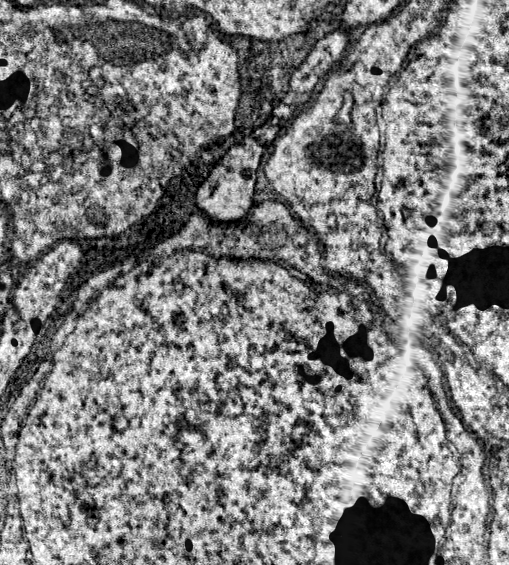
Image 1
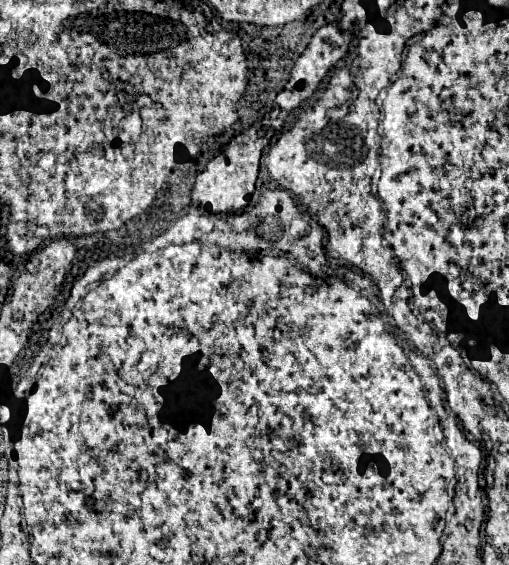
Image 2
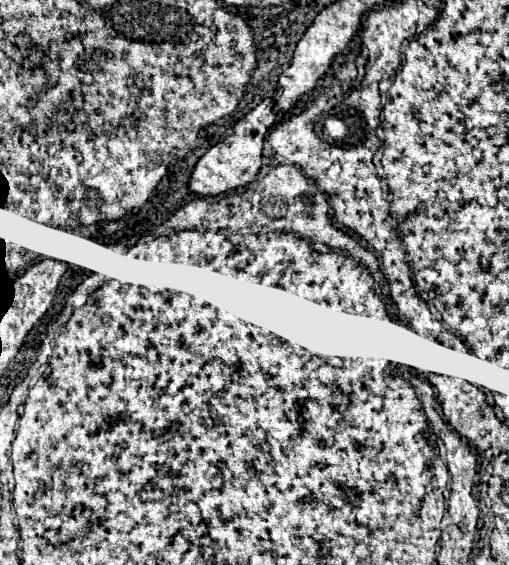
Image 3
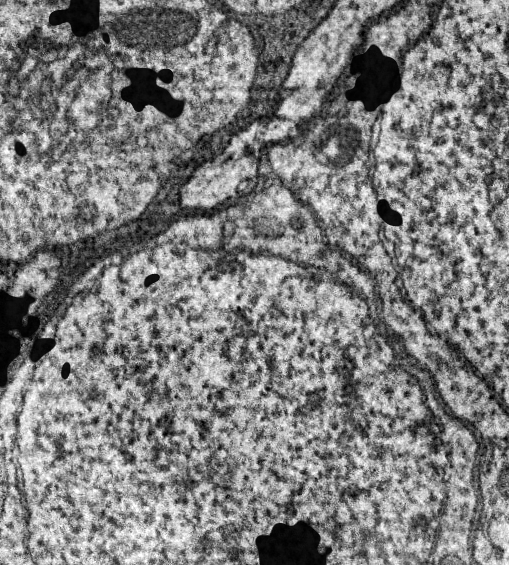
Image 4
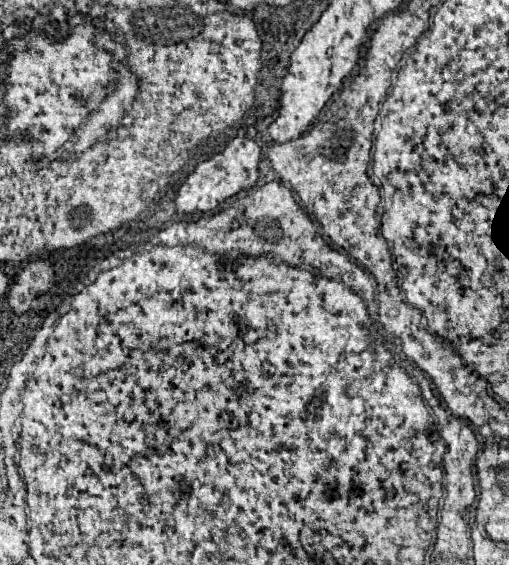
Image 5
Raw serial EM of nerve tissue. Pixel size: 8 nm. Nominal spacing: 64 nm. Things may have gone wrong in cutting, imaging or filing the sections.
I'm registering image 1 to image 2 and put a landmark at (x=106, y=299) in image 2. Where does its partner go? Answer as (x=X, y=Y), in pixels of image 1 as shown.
(x=104, y=306)

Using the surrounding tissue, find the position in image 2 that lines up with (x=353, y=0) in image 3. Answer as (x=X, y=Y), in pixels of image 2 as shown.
(x=349, y=14)

